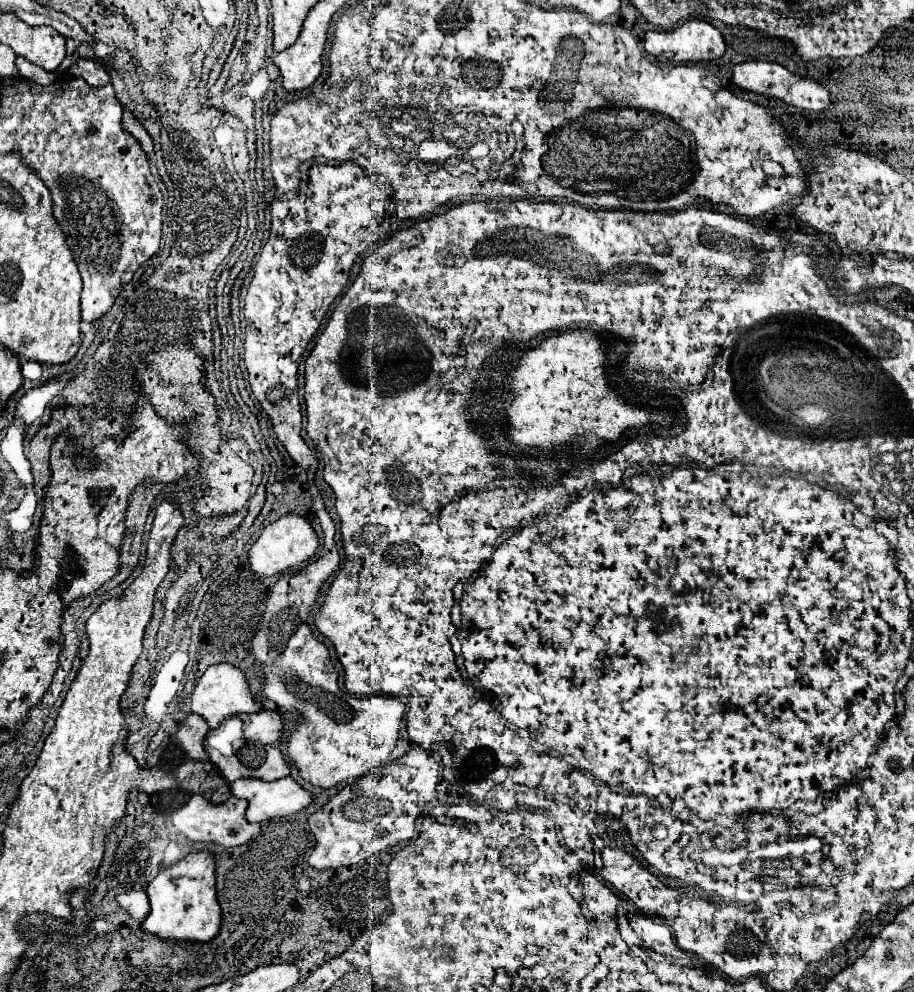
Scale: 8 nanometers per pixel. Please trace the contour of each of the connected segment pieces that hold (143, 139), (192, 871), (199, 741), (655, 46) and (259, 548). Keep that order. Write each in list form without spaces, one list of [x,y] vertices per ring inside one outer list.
[[[124,115],[124,129],[126,129],[128,133],[132,133],[132,135],[142,143],[142,149],[144,149],[148,155],[154,151],[152,137],[146,133],[146,129],[144,129],[138,121],[134,121],[132,115]]]
[[[194,851],[176,865],[162,869],[148,885],[152,911],[142,923],[142,931],[152,933],[164,941],[198,941],[208,943],[220,931],[222,911],[216,899],[214,859],[206,851]]]
[[[190,713],[178,727],[176,731],[176,739],[180,743],[180,747],[186,751],[186,755],[194,761],[208,761],[208,755],[204,751],[204,737],[208,733],[206,721],[202,721],[202,717]]]
[[[700,19],[686,21],[674,31],[648,31],[644,33],[646,53],[656,59],[672,55],[674,63],[712,61],[724,55],[726,43],[720,31]]]
[[[284,515],[278,521],[266,525],[262,535],[252,543],[248,551],[248,567],[260,577],[272,577],[288,567],[308,561],[316,553],[316,549],[318,549],[318,537],[308,519],[300,515]]]

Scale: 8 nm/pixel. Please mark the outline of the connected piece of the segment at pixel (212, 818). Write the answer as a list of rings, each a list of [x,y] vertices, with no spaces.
[[[192,795],[192,799],[180,807],[176,813],[172,813],[172,823],[174,827],[184,833],[190,841],[200,841],[200,843],[216,843],[222,847],[238,847],[248,843],[254,835],[260,833],[260,825],[248,823],[244,817],[248,803],[236,797],[230,797],[226,803],[214,807],[212,803],[206,803],[202,795]]]

